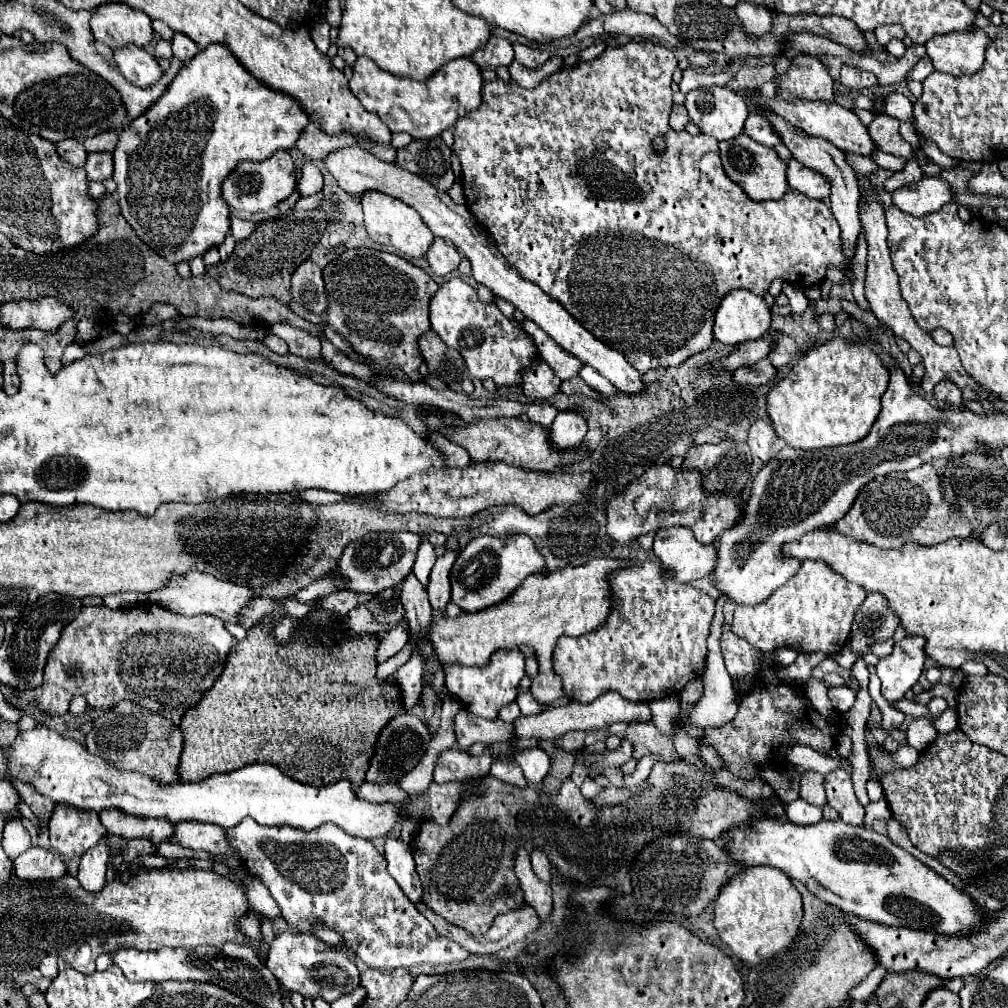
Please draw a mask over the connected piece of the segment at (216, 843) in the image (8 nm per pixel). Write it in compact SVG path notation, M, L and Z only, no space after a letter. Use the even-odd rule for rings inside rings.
M178 821L174 823L172 843L180 847L188 847L194 851L210 851L210 853L226 853L236 855L232 847L228 847L224 829L212 823L200 821Z

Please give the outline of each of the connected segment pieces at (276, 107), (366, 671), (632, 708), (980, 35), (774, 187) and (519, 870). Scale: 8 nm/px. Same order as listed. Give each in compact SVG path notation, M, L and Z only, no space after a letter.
M208 45L180 69L160 101L120 133L112 177L118 185L116 193L124 219L148 247L170 263L204 255L206 249L222 243L230 231L228 205L222 199L220 181L240 161L262 161L280 149L294 147L308 123L310 115L294 97L274 91L250 75L226 45Z
M312 611L302 621L308 641L276 645L272 633L264 633L260 623L252 625L242 641L236 641L216 685L212 685L196 709L190 709L182 717L180 729L184 733L184 751L178 769L182 781L206 779L212 773L228 773L242 765L270 763L292 779L308 785L340 779L350 779L354 787L362 785L380 729L384 729L396 713L404 713L400 687L392 677L376 677L376 649L380 643L376 637L344 637L344 641L336 645L338 651L326 651L324 645L316 645L316 625L318 629L332 629L332 625L340 621L338 615Z
M604 693L602 697L598 697L592 703L568 703L568 705L550 705L546 707L544 713L538 715L530 715L530 717L518 717L514 721L516 727L516 737L538 737L538 739L554 739L556 735L564 735L568 731L588 731L588 729L608 729L612 723L618 721L650 721L652 713L648 709L646 703L632 703L626 701L624 697L620 697L618 693Z
M970 29L966 33L936 35L926 43L926 53L934 69L954 77L972 75L984 65L984 51L992 37L984 29Z
M744 133L730 141L720 141L718 147L720 147L720 159L722 159L726 175L734 183L738 183L750 199L754 199L754 201L780 199L786 193L786 189L788 189L786 163L776 155L774 149L756 143L754 139L750 139Z
M520 849L516 853L514 873L526 895L526 903L536 909L540 919L548 919L548 915L552 913L552 887L534 875L530 865L530 855L526 849Z

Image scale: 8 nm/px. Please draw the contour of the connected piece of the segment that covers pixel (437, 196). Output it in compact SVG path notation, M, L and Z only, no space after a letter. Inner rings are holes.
M358 145L332 151L324 159L324 163L326 163L326 169L338 181L338 185L350 195L362 195L364 191L376 189L376 191L384 191L392 197L398 197L404 203L408 203L410 207L414 207L424 217L424 223L430 227L430 231L436 237L452 241L468 257L468 261L472 263L472 275L478 283L486 285L494 295L512 303L518 311L524 313L524 317L538 323L562 349L580 357L586 365L594 367L600 375L604 375L608 381L612 381L618 389L622 389L630 395L644 393L640 373L626 361L626 357L620 351L604 345L600 339L592 337L590 331L586 331L558 301L552 301L552 297L548 297L538 285L532 285L532 281L524 281L520 277L520 273L516 273L516 269L512 269L512 265L508 265L508 261L504 261L504 255L496 249L496 245L488 243L486 237L476 229L476 217L472 217L472 213L466 205L454 203L448 193L440 193L438 189L434 189L434 185L428 185L428 181L424 181L422 177L408 173L408 171L400 169L398 165L382 161Z

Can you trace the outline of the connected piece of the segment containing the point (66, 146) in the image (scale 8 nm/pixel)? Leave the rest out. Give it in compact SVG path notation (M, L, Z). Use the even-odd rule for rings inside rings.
M68 139L68 141L60 141L56 147L58 147L58 155L60 155L64 161L72 163L74 167L82 167L84 161L86 161L86 157L88 157L82 141L72 141L72 139Z

